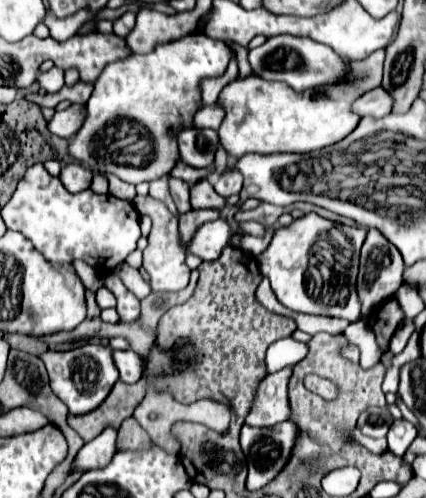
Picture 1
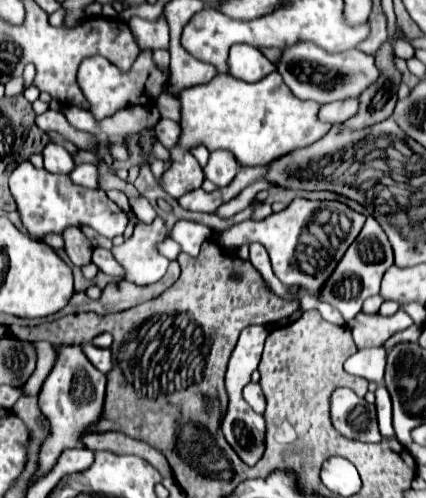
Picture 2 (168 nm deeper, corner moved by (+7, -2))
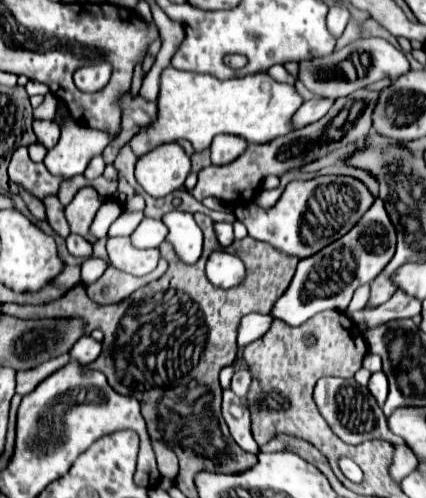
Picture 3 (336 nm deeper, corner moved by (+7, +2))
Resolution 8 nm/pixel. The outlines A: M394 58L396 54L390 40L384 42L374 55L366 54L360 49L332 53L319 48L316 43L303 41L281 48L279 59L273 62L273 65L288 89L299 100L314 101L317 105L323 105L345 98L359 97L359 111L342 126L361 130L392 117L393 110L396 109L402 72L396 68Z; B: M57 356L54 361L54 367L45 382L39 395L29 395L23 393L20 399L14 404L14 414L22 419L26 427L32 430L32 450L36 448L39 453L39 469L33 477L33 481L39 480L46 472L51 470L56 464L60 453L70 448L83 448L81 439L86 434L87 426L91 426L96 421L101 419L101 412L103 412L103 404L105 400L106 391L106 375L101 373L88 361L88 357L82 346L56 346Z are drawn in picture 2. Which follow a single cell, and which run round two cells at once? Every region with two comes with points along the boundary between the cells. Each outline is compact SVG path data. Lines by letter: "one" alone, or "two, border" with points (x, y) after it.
A: two, border (373, 55), (374, 63), (378, 68), (378, 77), (359, 96)
B: two, border (38, 395), (39, 409), (50, 424), (50, 429), (46, 439), (40, 446), (40, 451)

